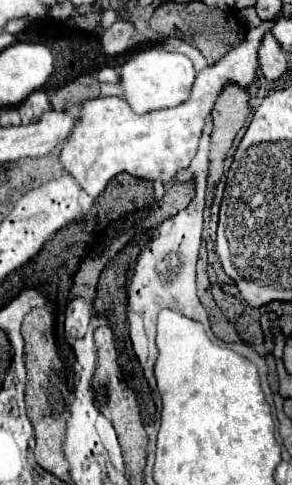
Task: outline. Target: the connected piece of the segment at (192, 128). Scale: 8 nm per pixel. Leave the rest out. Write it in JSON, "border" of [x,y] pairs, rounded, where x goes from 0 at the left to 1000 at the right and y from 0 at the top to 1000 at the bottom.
{"border":[[[908,41],[880,58],[860,58],[818,95],[771,111],[743,132],[709,136],[695,148],[682,148],[647,202],[613,219],[469,239],[421,202],[291,206],[264,227],[257,264],[223,289],[202,318],[216,351],[243,359],[312,408],[332,408],[366,375],[408,355],[442,355],[449,363],[503,371],[592,371],[599,355],[640,346],[661,330],[702,243],[723,235],[757,177],[771,177],[771,169],[812,169],[818,177],[846,181],[866,169],[887,140],[880,107],[894,82],[935,49],[942,41]]]}

